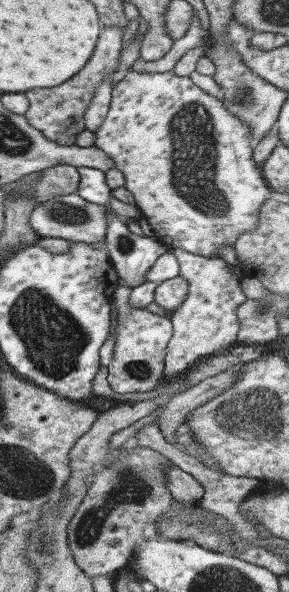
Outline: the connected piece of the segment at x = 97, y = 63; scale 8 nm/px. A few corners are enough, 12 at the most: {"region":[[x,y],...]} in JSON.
{"region":[[101,25],[78,75],[23,93],[24,116],[70,146],[85,129],[94,86],[118,66],[118,26]]}

